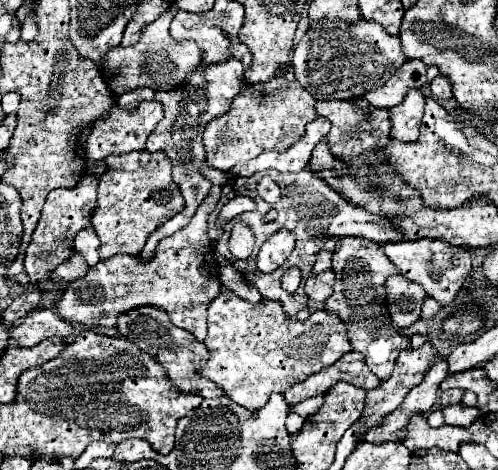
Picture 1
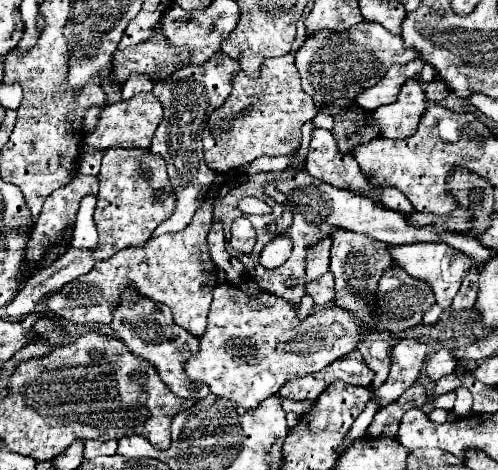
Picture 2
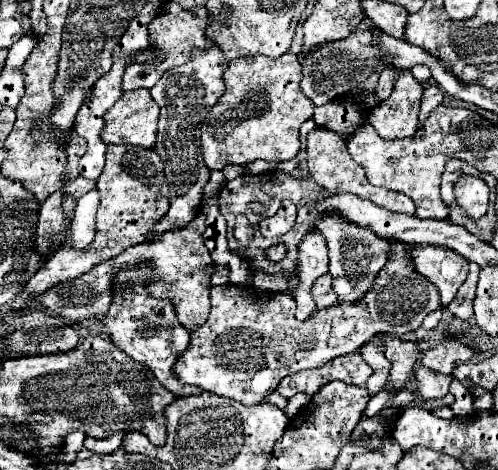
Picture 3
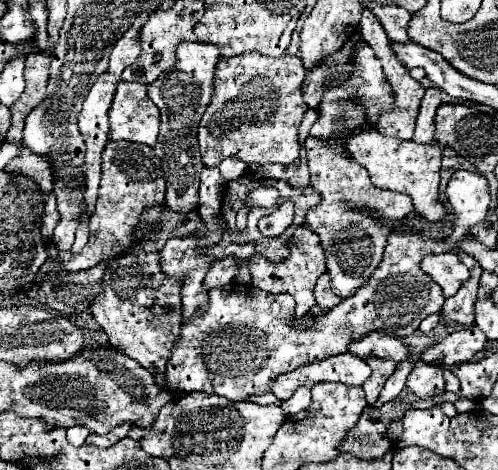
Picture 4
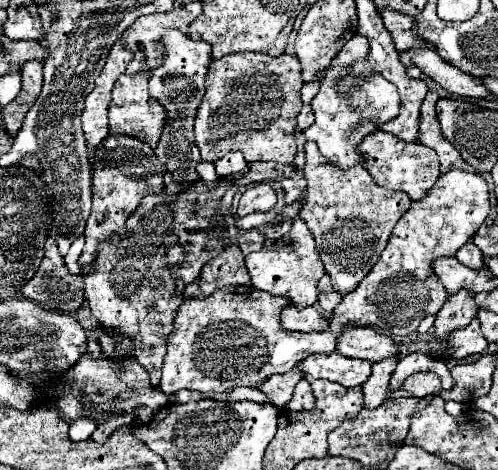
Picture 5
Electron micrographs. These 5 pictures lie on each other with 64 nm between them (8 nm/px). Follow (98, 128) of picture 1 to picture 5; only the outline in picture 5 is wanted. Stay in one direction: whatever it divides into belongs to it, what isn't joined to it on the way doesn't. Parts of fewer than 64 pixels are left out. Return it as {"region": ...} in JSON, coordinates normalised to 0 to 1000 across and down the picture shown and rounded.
{"region":[[[277,153],[273,162],[249,157],[249,162],[241,162],[241,170],[233,170],[233,183],[225,191],[217,251],[221,251],[221,285],[265,289],[265,294],[293,302],[301,315],[313,315],[313,306],[321,298],[321,281],[333,264],[333,238],[329,238],[325,221],[313,221],[313,213],[301,209],[293,153]]]}

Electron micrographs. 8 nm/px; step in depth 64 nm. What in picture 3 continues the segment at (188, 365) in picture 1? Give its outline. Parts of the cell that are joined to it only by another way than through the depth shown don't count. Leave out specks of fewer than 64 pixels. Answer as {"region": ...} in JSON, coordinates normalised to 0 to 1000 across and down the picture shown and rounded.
{"region":[[[277,570],[277,574],[249,574],[229,591],[229,643],[217,668],[205,677],[205,689],[217,698],[225,728],[265,757],[273,770],[297,779],[321,817],[329,817],[349,843],[386,843],[406,838],[406,826],[386,826],[378,817],[361,817],[353,796],[345,791],[345,774],[361,762],[382,732],[382,706],[365,698],[353,681],[353,664],[341,638],[305,634],[289,609],[289,596],[301,587],[305,570]]]}

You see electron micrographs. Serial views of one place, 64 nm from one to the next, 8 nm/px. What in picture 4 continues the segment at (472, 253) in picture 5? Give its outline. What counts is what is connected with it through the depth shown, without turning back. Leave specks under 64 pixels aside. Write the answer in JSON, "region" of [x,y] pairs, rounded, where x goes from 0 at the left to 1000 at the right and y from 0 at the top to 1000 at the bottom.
{"region":[[[920,536],[924,553],[940,566],[944,574],[944,591],[928,604],[928,613],[920,617],[916,630],[896,634],[896,647],[888,655],[888,672],[892,681],[908,681],[920,689],[952,689],[952,643],[956,643],[956,617],[960,617],[960,596],[968,583],[964,562],[956,557],[956,549]]]}

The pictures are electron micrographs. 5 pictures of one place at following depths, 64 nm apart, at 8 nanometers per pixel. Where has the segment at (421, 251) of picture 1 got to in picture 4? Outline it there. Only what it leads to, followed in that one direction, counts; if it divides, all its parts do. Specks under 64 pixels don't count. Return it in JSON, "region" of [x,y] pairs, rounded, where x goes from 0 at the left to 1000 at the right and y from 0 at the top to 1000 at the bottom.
{"region":[[[916,536],[859,540],[843,557],[843,570],[888,613],[888,626],[912,630],[920,613],[940,596],[940,570],[920,553]]]}

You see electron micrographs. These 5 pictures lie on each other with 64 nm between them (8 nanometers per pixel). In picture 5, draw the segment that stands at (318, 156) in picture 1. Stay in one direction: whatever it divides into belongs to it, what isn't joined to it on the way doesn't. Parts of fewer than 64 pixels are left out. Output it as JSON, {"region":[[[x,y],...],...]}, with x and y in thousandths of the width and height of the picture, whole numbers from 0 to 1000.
{"region":[[[627,298],[614,302],[614,353],[610,370],[618,400],[610,413],[610,438],[602,464],[618,477],[631,498],[635,528],[651,557],[655,583],[667,591],[667,609],[679,626],[699,626],[715,617],[723,596],[759,557],[767,532],[779,519],[783,494],[795,472],[823,443],[827,426],[811,409],[791,409],[763,400],[731,353],[711,357],[667,357],[659,340],[643,328]]]}

